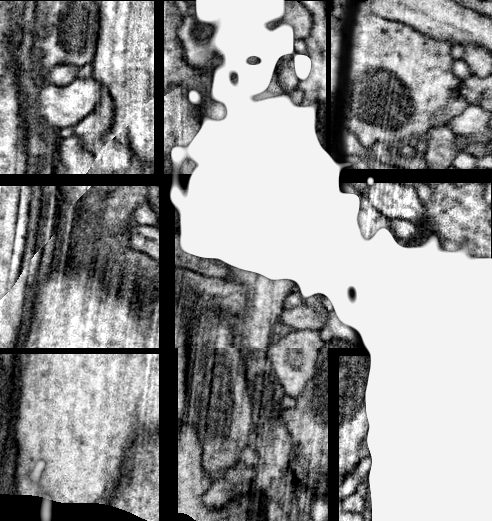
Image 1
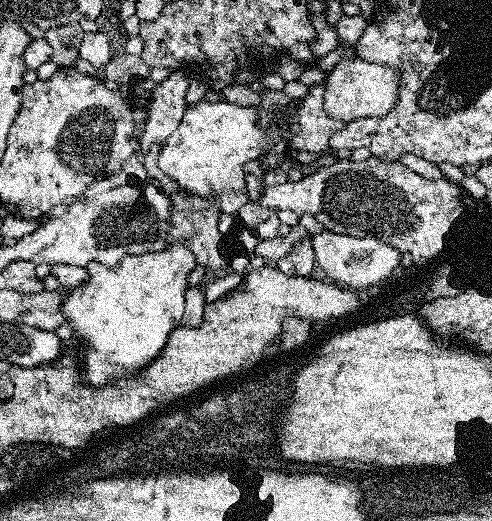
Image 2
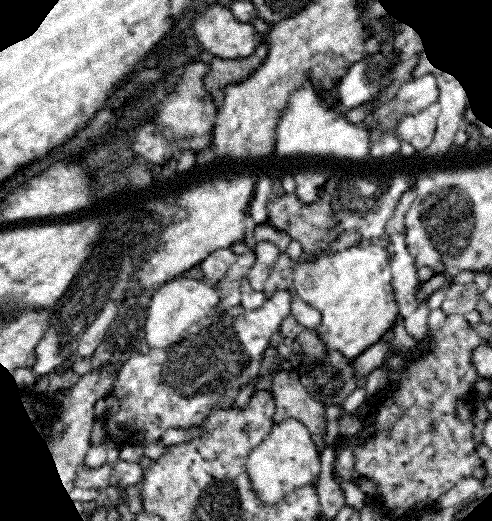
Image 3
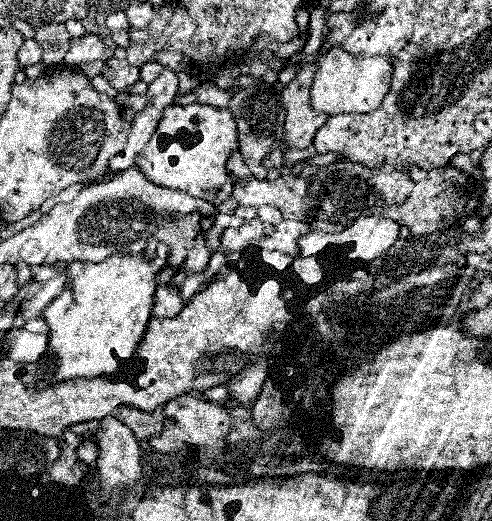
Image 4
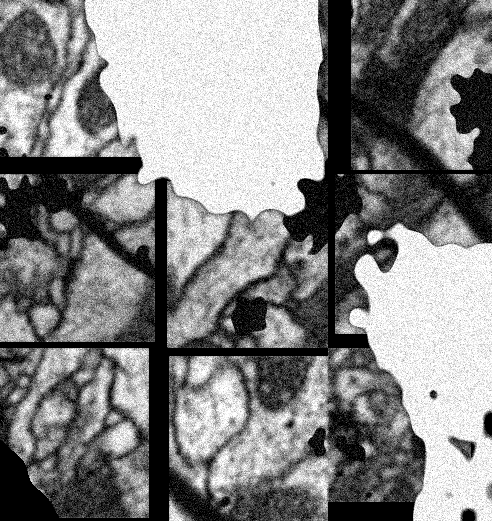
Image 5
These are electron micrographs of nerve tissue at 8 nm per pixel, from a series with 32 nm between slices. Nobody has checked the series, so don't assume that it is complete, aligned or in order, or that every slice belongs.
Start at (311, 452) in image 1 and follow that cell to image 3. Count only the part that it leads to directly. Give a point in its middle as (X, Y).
(179, 386)

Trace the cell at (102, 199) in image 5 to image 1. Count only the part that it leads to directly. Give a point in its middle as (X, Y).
(294, 351)

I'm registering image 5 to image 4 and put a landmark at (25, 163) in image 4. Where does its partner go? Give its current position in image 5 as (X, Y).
(0, 106)

